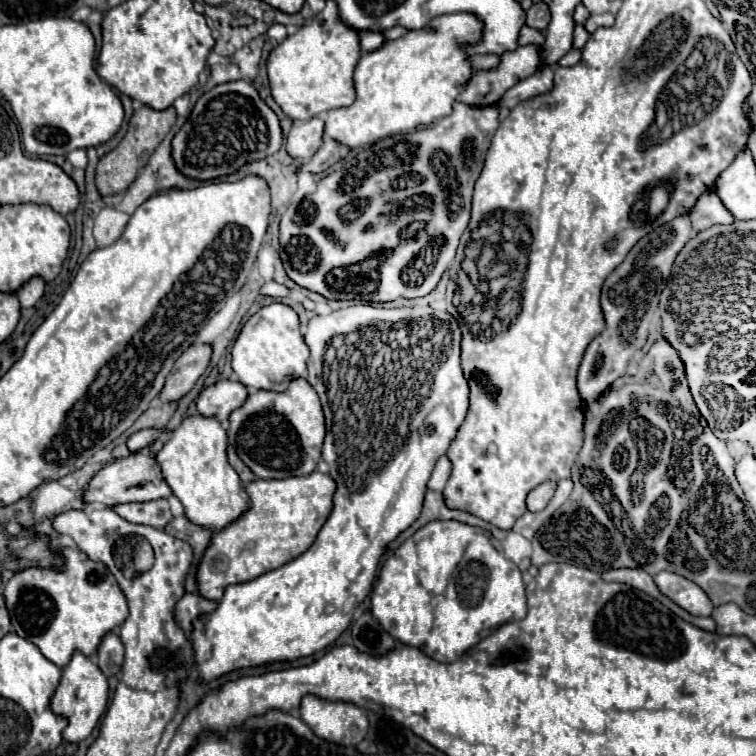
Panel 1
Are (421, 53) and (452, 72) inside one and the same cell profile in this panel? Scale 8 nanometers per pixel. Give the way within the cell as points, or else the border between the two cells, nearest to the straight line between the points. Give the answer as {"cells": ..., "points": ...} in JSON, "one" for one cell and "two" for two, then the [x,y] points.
{"cells":"one","points":[[439,66]]}

